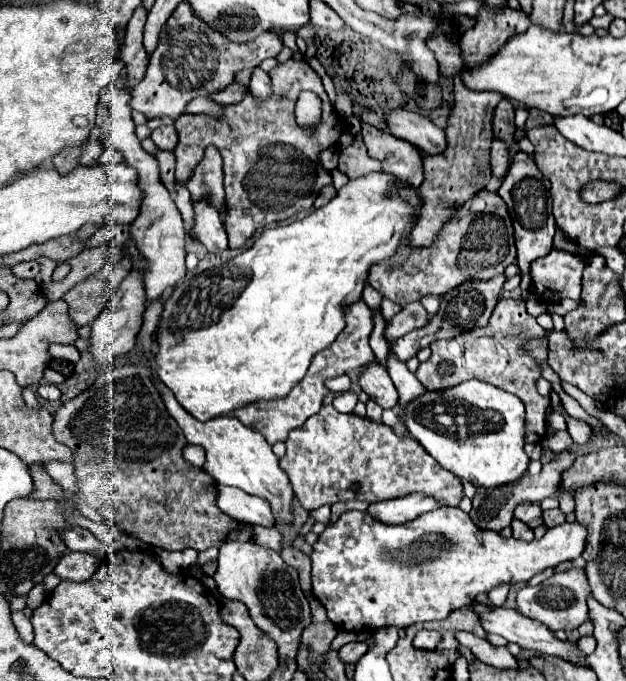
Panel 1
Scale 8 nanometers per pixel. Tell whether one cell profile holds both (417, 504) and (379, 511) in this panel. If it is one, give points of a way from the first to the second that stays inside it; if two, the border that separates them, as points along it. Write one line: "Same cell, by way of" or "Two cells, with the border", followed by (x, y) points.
Same cell, by way of (398, 509)

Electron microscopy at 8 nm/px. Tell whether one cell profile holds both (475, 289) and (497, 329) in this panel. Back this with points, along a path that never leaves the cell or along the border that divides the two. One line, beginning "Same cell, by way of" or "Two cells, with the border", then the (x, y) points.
Two cells, with the border (430, 347), (432, 342), (455, 338), (465, 329), (487, 327), (499, 300)

